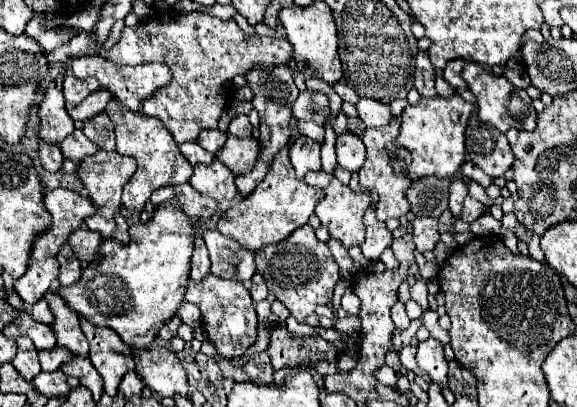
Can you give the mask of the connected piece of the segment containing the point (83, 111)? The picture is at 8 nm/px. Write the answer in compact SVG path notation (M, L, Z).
M100 88L100 90L96 90L90 98L86 98L84 102L80 102L78 106L70 108L68 114L70 114L74 120L84 120L84 122L86 122L88 118L104 112L104 108L106 108L106 104L108 104L110 98L114 98L114 96L112 96L108 90Z

